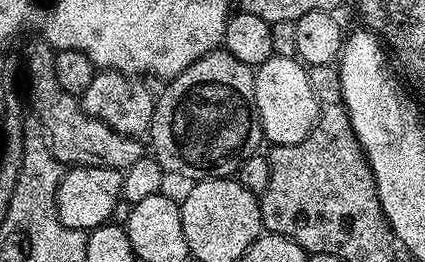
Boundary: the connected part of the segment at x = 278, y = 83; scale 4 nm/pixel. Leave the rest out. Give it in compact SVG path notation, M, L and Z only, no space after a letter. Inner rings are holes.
M272 55L265 63L261 63L255 69L255 110L259 112L259 126L263 129L264 138L271 145L292 145L293 143L301 143L311 134L315 126L315 120L319 118L319 100L315 98L313 87L309 83L309 75L302 61L295 57L277 57Z

